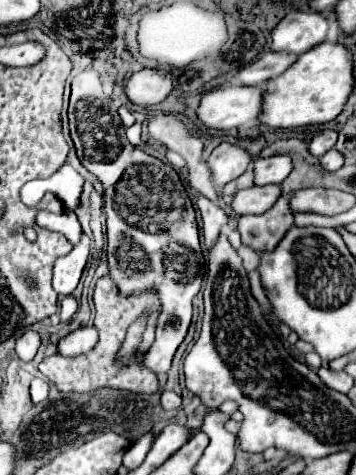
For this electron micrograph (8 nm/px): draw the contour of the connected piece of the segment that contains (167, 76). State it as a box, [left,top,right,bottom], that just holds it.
[125,66,173,106]

